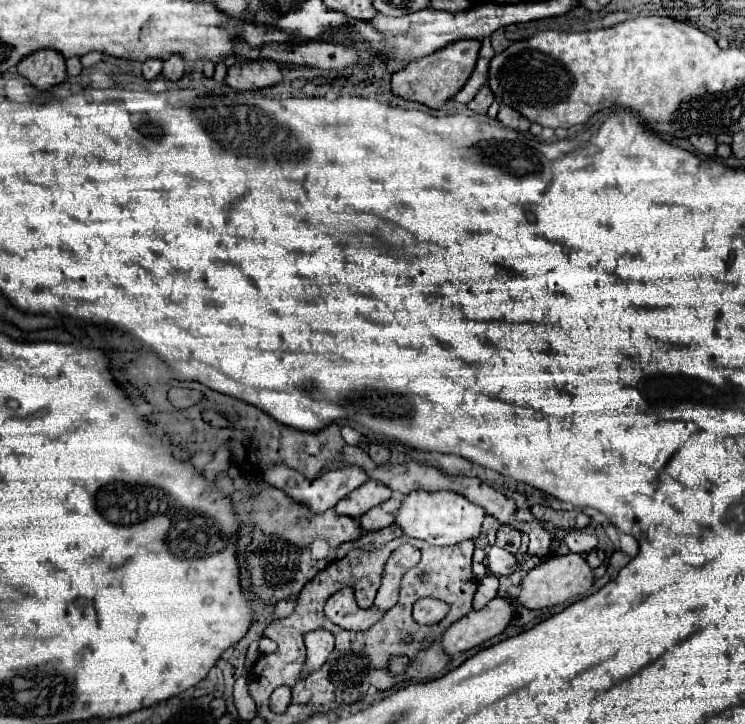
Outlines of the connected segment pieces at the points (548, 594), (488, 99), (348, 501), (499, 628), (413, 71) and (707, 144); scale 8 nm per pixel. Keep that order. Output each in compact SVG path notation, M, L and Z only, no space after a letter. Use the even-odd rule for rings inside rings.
M566 554L566 556L550 556L548 560L542 560L534 570L528 572L528 576L522 580L522 592L518 596L520 600L526 600L526 608L540 610L556 604L564 604L568 598L586 594L594 584L592 568L586 564L582 554Z
M484 84L480 88L480 92L476 94L476 98L472 102L468 102L468 108L474 110L474 112L478 112L478 114L486 114L488 108L490 108L490 104L492 104L492 100L494 100L494 94L492 94L490 86Z
M368 480L366 484L362 484L360 488L356 488L352 494L348 494L346 498L342 498L336 504L336 512L338 514L346 514L350 518L360 518L362 514L366 514L370 508L386 502L392 496L392 490L376 480Z
M496 596L486 608L478 612L472 610L468 616L452 624L442 638L442 646L450 656L480 646L482 642L502 634L508 628L512 616L512 602L508 598Z
M460 40L430 56L410 62L400 72L392 74L392 94L406 98L410 102L420 102L420 104L426 104L428 108L440 110L444 106L444 102L450 100L452 96L456 96L468 82L474 66L476 66L476 60L478 60L478 50L480 50L478 40Z
M702 134L702 136L692 136L690 138L692 146L700 152L700 154L706 154L706 156L714 156L716 152L716 140L710 136L710 134Z

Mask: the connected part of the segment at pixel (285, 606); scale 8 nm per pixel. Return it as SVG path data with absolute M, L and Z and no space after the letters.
M295 596L278 602L274 612L274 620L289 616L296 606L297 598L298 596Z

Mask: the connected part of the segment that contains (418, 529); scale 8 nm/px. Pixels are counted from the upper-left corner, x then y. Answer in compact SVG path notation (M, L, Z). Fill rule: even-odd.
M416 490L404 498L402 508L396 514L396 524L404 530L404 534L408 534L412 538L424 540L428 544L444 546L450 542L462 542L462 540L478 538L482 532L484 518L486 518L484 508L478 504L472 504L462 494Z

